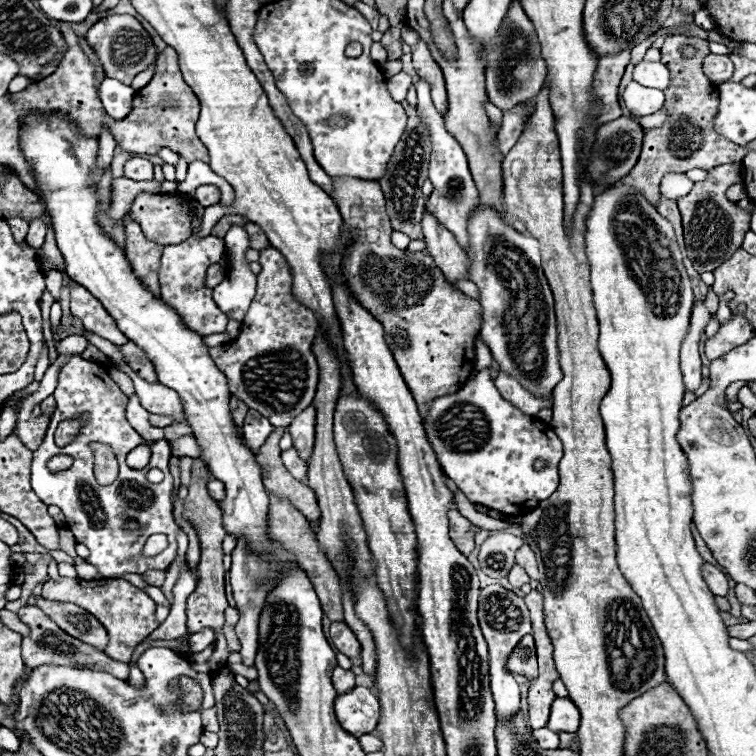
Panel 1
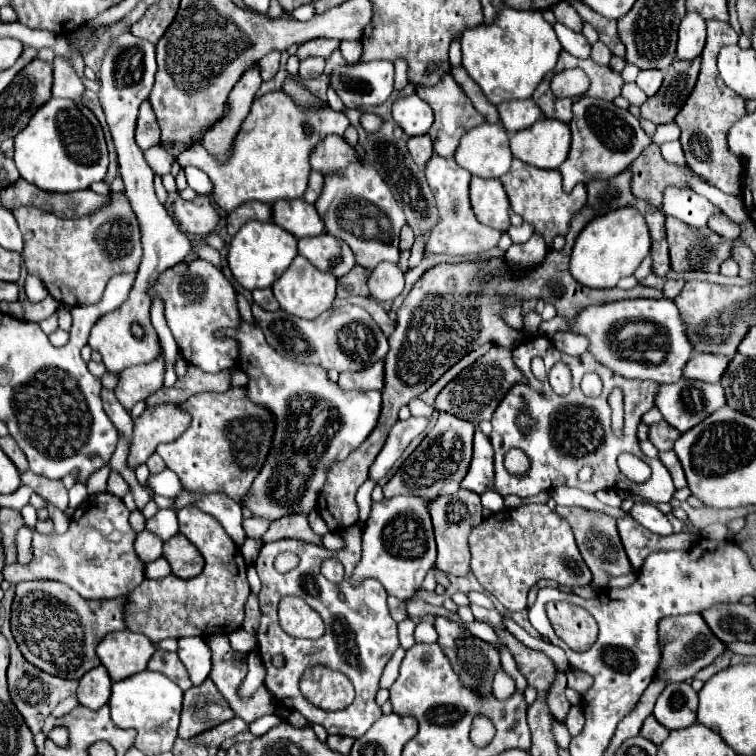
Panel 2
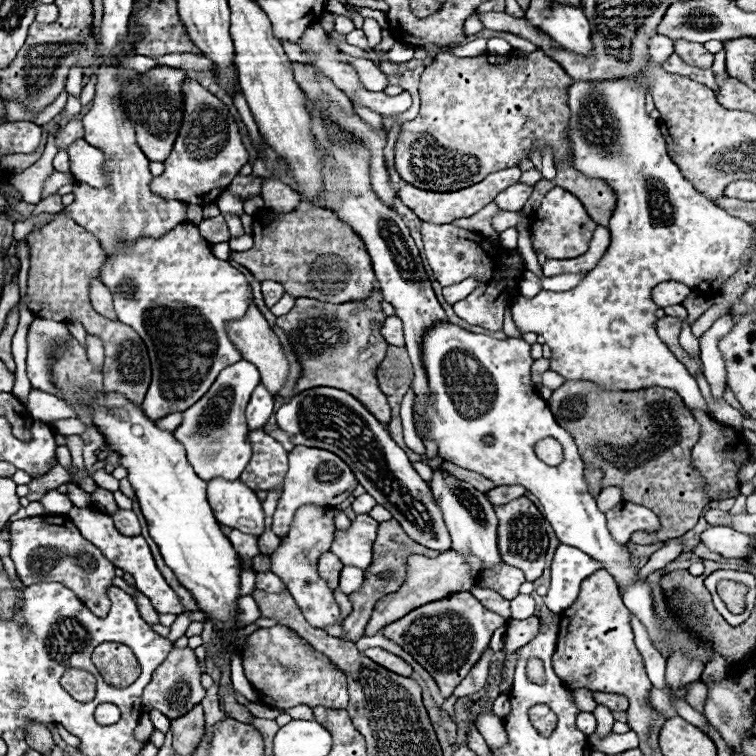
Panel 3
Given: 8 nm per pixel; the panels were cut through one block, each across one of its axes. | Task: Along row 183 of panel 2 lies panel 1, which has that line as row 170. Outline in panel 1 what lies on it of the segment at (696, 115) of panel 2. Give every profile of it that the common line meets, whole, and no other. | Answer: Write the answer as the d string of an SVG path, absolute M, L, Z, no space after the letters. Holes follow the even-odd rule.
M722 164L714 170L708 170L706 180L694 182L694 188L688 196L678 200L678 208L684 224L684 242L688 258L692 260L696 272L708 272L718 268L724 260L734 254L744 240L744 234L750 230L750 214L740 210L734 202L726 198L726 190L732 184L743 182L740 164Z

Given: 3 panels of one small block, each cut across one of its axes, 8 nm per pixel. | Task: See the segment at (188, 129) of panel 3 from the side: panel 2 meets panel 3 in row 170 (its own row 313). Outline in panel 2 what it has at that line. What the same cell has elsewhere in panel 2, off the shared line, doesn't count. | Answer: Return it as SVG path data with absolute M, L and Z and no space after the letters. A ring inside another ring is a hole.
M206 260L178 262L176 266L160 274L160 278L148 290L148 294L162 298L166 322L188 364L194 364L204 372L220 372L236 364L238 342L228 336L216 336L218 330L234 328L240 322L236 292L232 284L224 278L220 268L212 266Z

